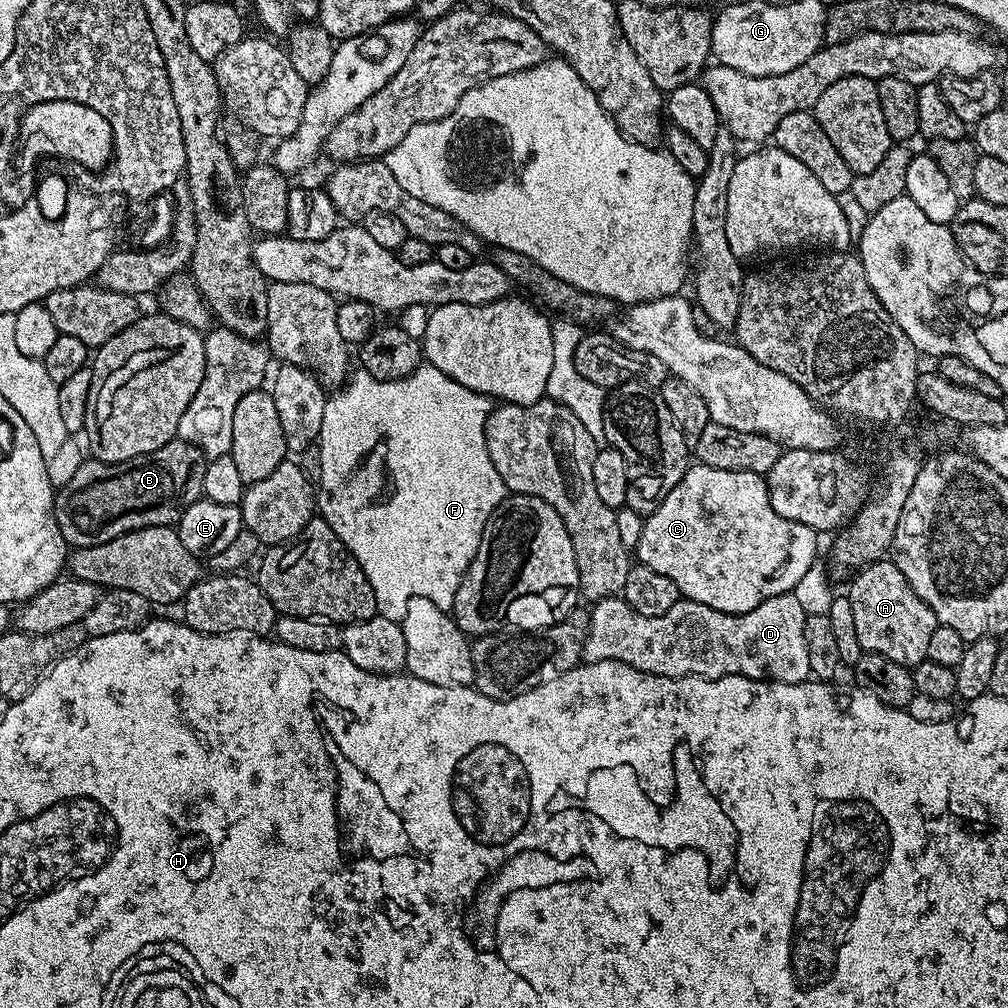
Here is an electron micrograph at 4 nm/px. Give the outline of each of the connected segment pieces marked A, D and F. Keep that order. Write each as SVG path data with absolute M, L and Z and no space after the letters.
M883 558L876 563L859 569L855 573L856 581L852 584L852 628L851 631L858 638L864 652L882 654L899 664L915 666L928 659L930 640L938 623L934 610L918 598L918 594L906 582L906 574L898 570L898 566L891 559Z
M792 594L770 598L746 614L726 614L683 598L661 616L638 614L623 598L597 600L593 608L596 609L590 612L588 641L584 643L584 660L588 662L617 660L655 676L705 676L707 680L716 680L719 676L749 676L752 680L771 680L773 684L800 684L812 676L804 633L806 615Z
M427 362L421 363L412 375L398 380L379 381L368 372L363 370L357 372L357 376L355 373L347 381L346 387L340 390L345 392L337 391L332 394L337 396L329 395L324 402L324 417L318 437L322 450L322 474L318 479L319 515L332 527L334 534L338 534L340 541L350 550L350 554L354 554L354 558L362 566L374 590L376 610L379 615L397 622L403 621L410 606L410 598L430 598L434 606L438 606L446 613L451 613L452 603L458 594L458 586L474 554L478 554L484 527L488 525L492 511L506 498L502 478L498 470L494 470L494 462L490 462L490 454L484 444L484 424L488 421L490 411L489 397L462 386L457 380Z

